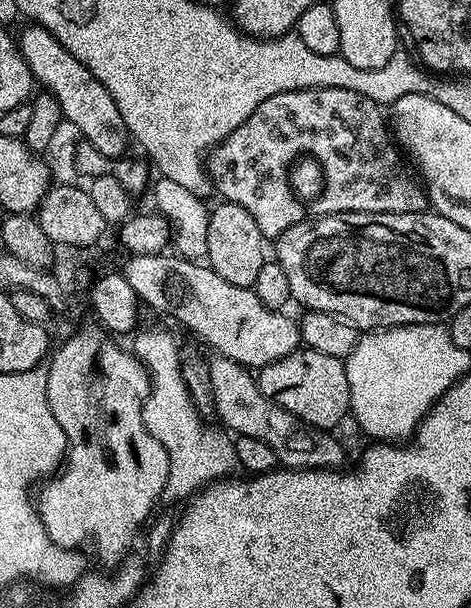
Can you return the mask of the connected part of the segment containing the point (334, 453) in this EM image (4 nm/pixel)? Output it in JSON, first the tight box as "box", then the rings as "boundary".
{"box":[207,356,347,470],"boundary":[[[222,356],[212,357],[207,366],[211,381],[211,401],[213,414],[232,435],[253,436],[269,444],[277,456],[279,466],[289,470],[333,470],[344,465],[347,454],[343,446],[334,438],[334,433],[316,430],[308,426],[293,412],[270,402],[259,387],[256,375],[250,369]]]}

